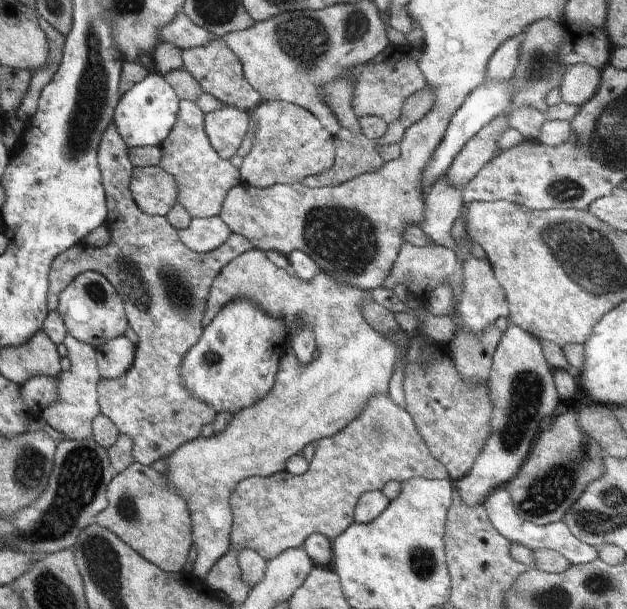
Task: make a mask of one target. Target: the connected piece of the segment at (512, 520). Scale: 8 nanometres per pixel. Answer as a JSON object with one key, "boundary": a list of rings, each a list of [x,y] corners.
{"boundary":[[[505,485],[489,491],[489,495],[483,501],[483,507],[487,513],[487,517],[489,517],[489,523],[493,525],[493,529],[511,543],[523,545],[523,547],[527,547],[527,549],[533,552],[541,549],[557,551],[557,553],[561,553],[572,565],[586,565],[598,559],[597,548],[587,545],[583,541],[579,541],[564,522],[554,522],[539,526],[523,520],[515,512],[511,495],[507,493]]]}

